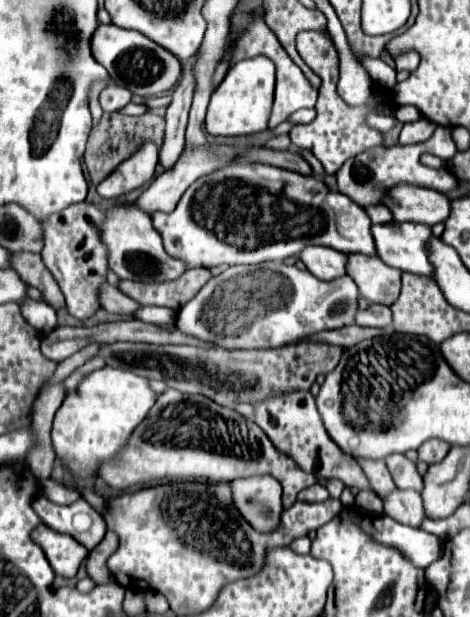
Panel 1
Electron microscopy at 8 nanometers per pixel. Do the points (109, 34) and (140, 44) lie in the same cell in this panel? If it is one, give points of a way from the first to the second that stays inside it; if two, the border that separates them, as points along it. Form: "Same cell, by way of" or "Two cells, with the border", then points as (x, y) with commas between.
Same cell, by way of (125, 37)

